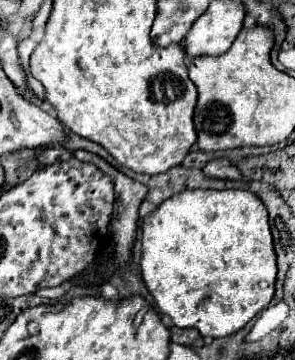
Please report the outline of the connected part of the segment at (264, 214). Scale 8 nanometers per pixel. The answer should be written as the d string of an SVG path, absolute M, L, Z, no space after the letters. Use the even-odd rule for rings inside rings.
M186 190L180 192L178 196L172 196L170 200L162 202L146 220L144 220L144 230L142 230L142 260L140 260L140 270L142 278L150 290L150 294L156 300L156 306L162 314L168 314L172 322L178 328L196 328L202 336L210 338L222 338L230 336L238 330L242 330L260 310L268 308L268 304L274 298L274 284L276 284L276 274L278 274L278 262L276 262L276 250L274 250L274 238L270 230L270 220L268 220L268 210L264 202L254 196L248 190Z

